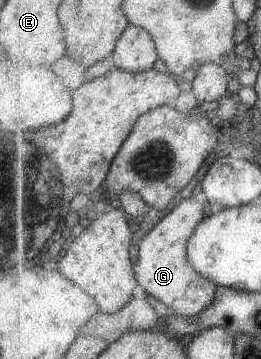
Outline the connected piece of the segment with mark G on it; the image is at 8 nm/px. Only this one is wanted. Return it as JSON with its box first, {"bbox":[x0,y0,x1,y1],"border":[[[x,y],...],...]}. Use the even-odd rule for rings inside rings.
{"bbox":[135,197,218,317],"border":[[[188,197],[163,219],[161,219],[145,236],[141,237],[135,274],[139,290],[165,304],[173,314],[195,317],[206,309],[217,296],[218,287],[210,278],[203,276],[188,257],[188,242],[199,223],[205,219],[205,208],[197,198]]]}

